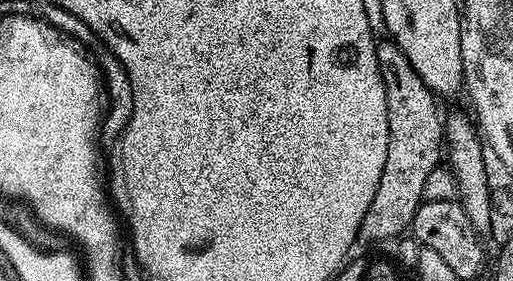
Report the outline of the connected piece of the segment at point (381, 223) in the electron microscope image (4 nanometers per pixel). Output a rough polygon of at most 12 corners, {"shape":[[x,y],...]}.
{"shape":[[396,43],[376,56],[390,145],[359,238],[411,228],[442,163],[437,96]]}

